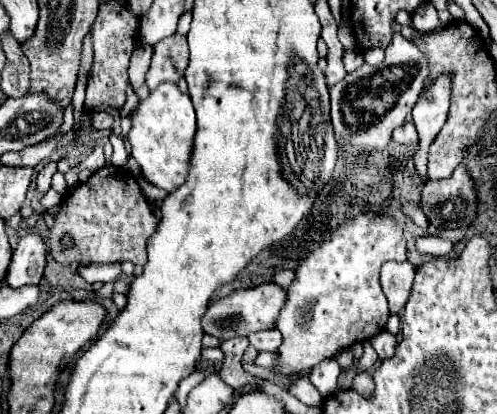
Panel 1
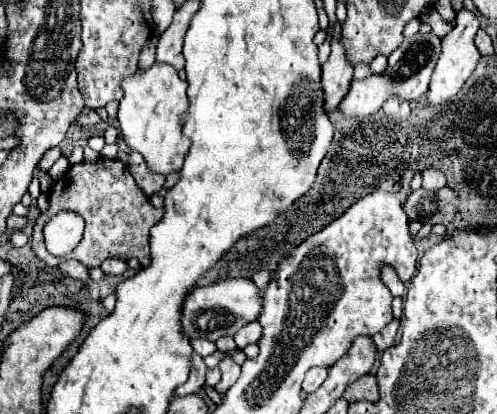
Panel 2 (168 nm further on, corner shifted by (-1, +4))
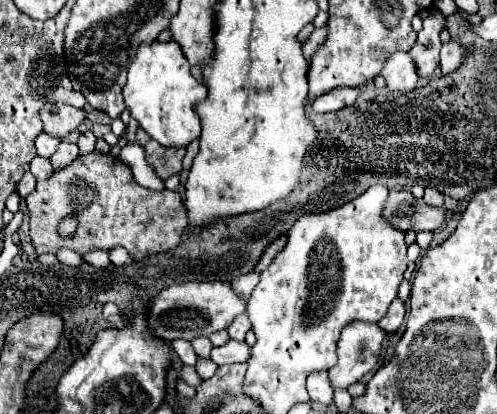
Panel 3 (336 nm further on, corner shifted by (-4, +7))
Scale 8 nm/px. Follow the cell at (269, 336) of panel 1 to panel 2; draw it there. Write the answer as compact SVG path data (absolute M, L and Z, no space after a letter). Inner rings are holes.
M257 321L241 327L241 329L235 333L235 343L237 343L237 347L243 349L243 347L247 347L247 345L251 345L251 343L259 343L261 331L263 331L263 327L261 327Z

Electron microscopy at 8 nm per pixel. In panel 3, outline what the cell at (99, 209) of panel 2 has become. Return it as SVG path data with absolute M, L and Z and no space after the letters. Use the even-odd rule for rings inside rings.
M96 150L86 156L78 156L66 168L56 170L48 180L38 182L34 192L26 196L26 206L30 210L30 238L38 254L46 254L46 252L54 254L58 248L70 248L78 254L86 254L92 250L112 250L114 246L124 246L132 258L140 260L150 254L176 248L180 242L180 234L184 232L188 224L186 208L178 190L164 188L160 192L154 192L154 190L142 188L134 182L132 170L120 158L112 154L100 154ZM70 214L76 216L78 226L70 238L62 238L58 234L58 224L62 218Z

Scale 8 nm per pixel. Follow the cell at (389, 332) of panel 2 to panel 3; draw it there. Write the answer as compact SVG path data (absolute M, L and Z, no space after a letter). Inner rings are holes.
M396 298L396 300L390 304L386 316L378 322L378 326L380 326L384 332L394 334L394 332L400 328L402 320L404 320L404 312L406 312L406 310L404 310L404 302L402 302L400 298Z

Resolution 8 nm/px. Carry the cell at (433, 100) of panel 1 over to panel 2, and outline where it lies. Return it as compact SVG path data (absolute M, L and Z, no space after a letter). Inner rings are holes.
M461 9L457 11L457 25L453 27L451 33L447 33L443 37L443 53L437 61L437 67L433 71L433 77L431 77L431 83L429 83L429 91L427 91L427 105L443 105L447 103L449 99L453 99L461 87L465 85L465 81L469 79L469 75L473 73L473 69L477 67L479 59L481 59L481 53L477 51L475 43L473 43L473 37L479 29L479 19L467 11L467 9Z

